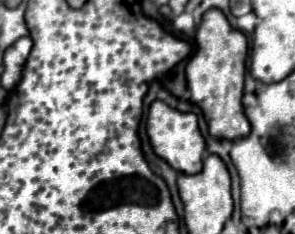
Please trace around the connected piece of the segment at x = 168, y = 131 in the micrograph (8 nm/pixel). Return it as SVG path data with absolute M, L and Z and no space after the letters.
M154 100L150 110L148 110L146 132L148 132L148 138L150 138L154 152L160 158L164 158L176 172L198 174L202 170L202 158L204 158L206 142L200 134L196 114L178 112L178 110L172 110L168 104L164 104L162 100Z

